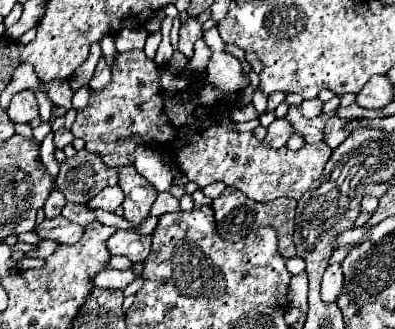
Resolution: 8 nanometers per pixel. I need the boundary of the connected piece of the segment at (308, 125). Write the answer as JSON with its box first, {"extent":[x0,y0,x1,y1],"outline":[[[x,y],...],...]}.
{"extent":[287,106,337,142],"outline":[[[291,106],[289,108],[289,114],[287,114],[287,120],[293,124],[295,128],[295,134],[301,134],[307,142],[323,142],[325,140],[325,126],[331,118],[335,118],[337,112],[327,112],[327,114],[321,114],[317,118],[305,118],[301,114],[301,108],[299,106]]]}

